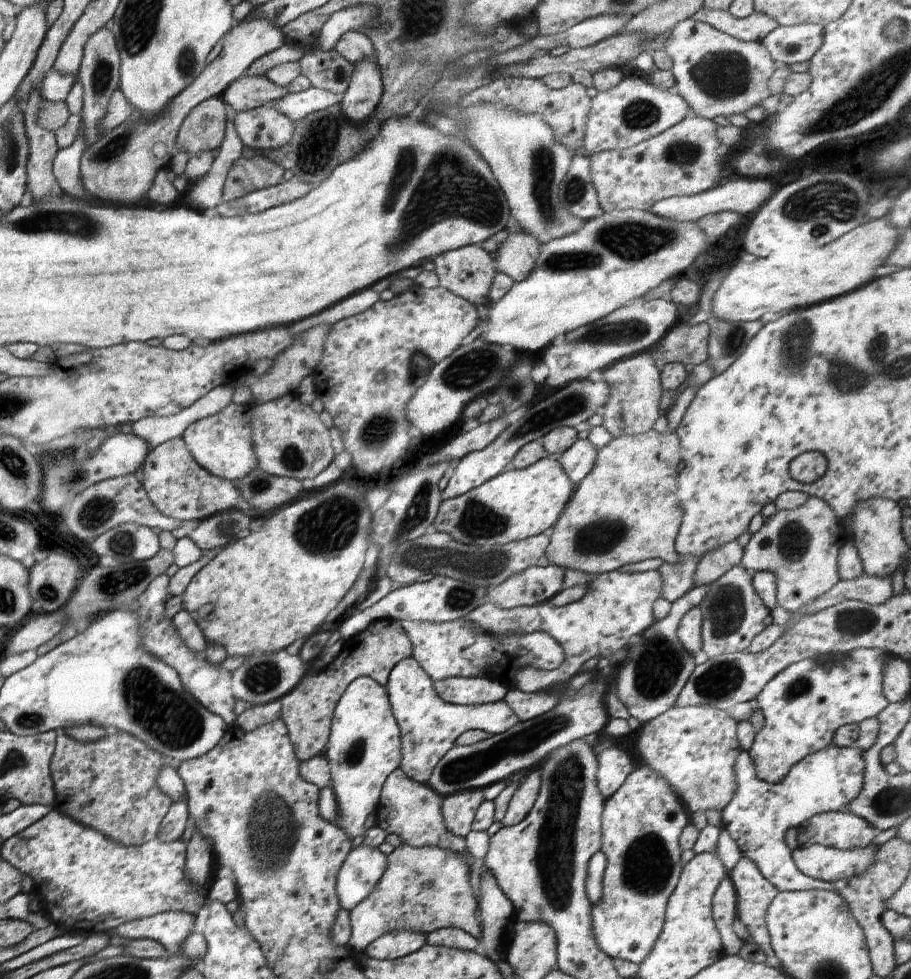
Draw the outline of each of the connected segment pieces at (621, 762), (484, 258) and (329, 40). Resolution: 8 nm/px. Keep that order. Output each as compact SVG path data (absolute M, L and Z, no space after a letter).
M614 745L599 754L597 762L597 786L606 801L624 784L626 776L635 768L628 753Z
M468 245L445 252L433 258L434 272L438 276L439 285L452 294L469 300L472 304L489 305L488 292L496 272L496 260L480 245Z
M350 6L334 12L322 26L318 47L323 51L331 51L346 31L358 31L362 26L370 28L376 12L372 6Z

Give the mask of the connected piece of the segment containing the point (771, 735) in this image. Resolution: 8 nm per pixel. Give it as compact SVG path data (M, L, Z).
M855 648L841 658L807 658L787 666L780 674L766 683L762 692L754 700L765 718L762 730L755 734L754 742L749 750L749 756L756 768L756 776L760 780L774 784L782 782L796 762L800 762L808 754L814 754L830 746L834 732L839 727L854 723L858 725L866 718L877 717L889 703L882 688L885 654L881 650Z

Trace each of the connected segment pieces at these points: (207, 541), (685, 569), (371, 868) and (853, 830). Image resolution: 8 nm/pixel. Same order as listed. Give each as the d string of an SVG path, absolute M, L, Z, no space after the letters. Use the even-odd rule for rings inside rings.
M240 507L234 508L201 520L200 524L190 532L189 537L204 552L224 548L248 536L251 533L250 522L252 518L242 514Z
M698 556L680 557L678 566L676 564L662 564L657 572L662 576L662 598L669 603L678 600L694 588L694 574L698 566Z
M358 845L344 859L338 871L336 894L340 908L350 911L358 906L362 899L370 896L376 888L384 870L388 866L388 857L378 847Z
M848 810L817 814L797 828L800 847L814 844L838 850L866 848L879 831Z

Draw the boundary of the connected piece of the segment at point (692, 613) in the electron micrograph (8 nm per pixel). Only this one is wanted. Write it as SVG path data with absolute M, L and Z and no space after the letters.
M700 605L691 608L684 614L676 634L678 634L678 640L682 642L686 654L692 654L694 662L696 664L702 664L709 659L709 656L702 649L702 610Z

